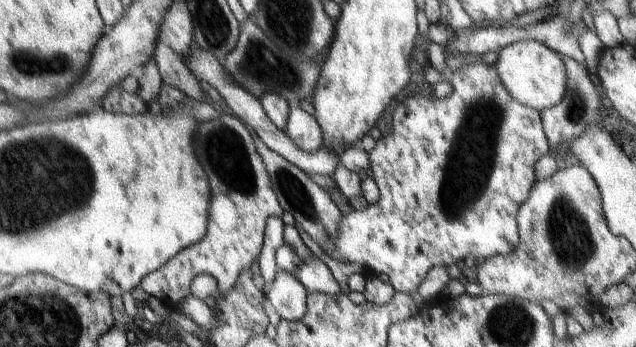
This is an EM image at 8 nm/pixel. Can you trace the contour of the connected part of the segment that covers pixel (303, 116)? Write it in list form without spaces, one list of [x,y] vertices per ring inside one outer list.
[[[289,106],[288,124],[286,124],[286,136],[302,150],[315,152],[322,145],[322,130],[314,116],[302,110],[299,106]]]

